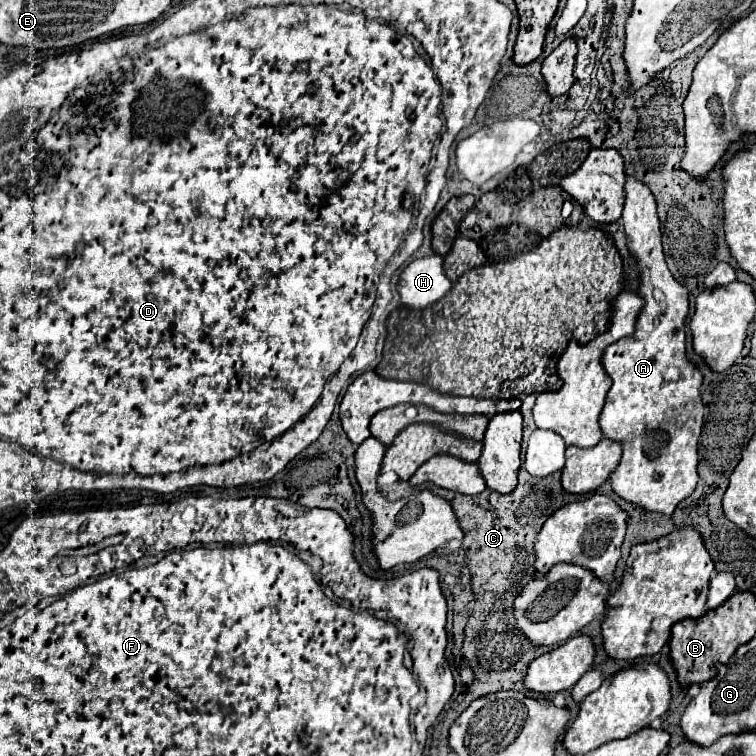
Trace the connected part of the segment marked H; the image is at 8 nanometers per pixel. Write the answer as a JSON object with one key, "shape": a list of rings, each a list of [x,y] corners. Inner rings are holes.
{"shape":[[[427,255],[411,261],[399,275],[397,291],[401,303],[411,309],[425,309],[439,301],[451,289],[451,281],[443,271],[441,255]]]}

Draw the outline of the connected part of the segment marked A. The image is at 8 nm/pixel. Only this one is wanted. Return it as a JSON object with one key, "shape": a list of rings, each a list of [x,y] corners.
{"shape":[[[627,177],[627,183],[625,183],[625,203],[623,203],[621,221],[627,235],[629,255],[635,259],[635,265],[639,271],[637,293],[641,295],[645,303],[641,313],[637,315],[635,333],[615,341],[601,355],[603,369],[611,377],[613,385],[607,393],[607,401],[599,417],[599,427],[607,439],[617,441],[623,447],[621,461],[615,467],[615,471],[609,475],[611,489],[621,499],[635,503],[643,511],[671,515],[675,507],[679,505],[679,501],[687,499],[693,493],[697,485],[697,477],[699,477],[697,475],[697,463],[699,463],[697,443],[701,437],[701,427],[703,427],[703,405],[701,405],[699,389],[703,383],[703,375],[685,357],[685,319],[689,313],[689,299],[687,299],[687,289],[679,285],[667,269],[663,247],[661,247],[661,229],[659,229],[655,199],[643,183],[631,177]]]}

